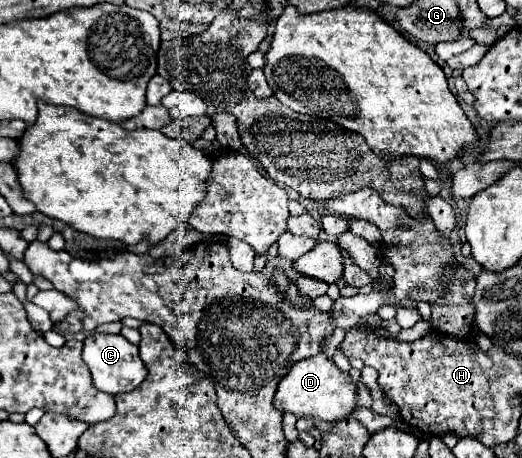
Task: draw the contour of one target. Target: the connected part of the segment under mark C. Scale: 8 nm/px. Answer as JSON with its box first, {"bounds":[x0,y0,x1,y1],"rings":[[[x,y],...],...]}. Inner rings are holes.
{"bounds":[83,334,147,394],"rings":[[[91,334],[83,340],[83,362],[87,364],[93,384],[107,394],[119,394],[119,392],[131,392],[135,390],[145,378],[147,368],[139,360],[139,348],[125,340],[121,334]]]}

